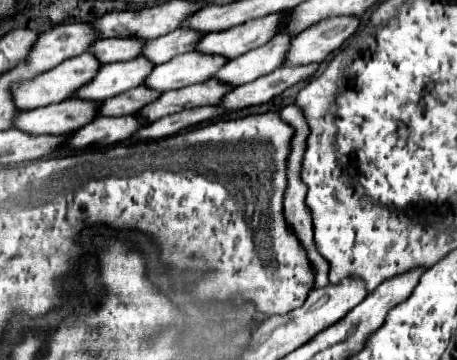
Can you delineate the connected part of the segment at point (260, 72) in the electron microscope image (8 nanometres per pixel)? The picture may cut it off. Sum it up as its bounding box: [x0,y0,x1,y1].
[214,34,292,86]

